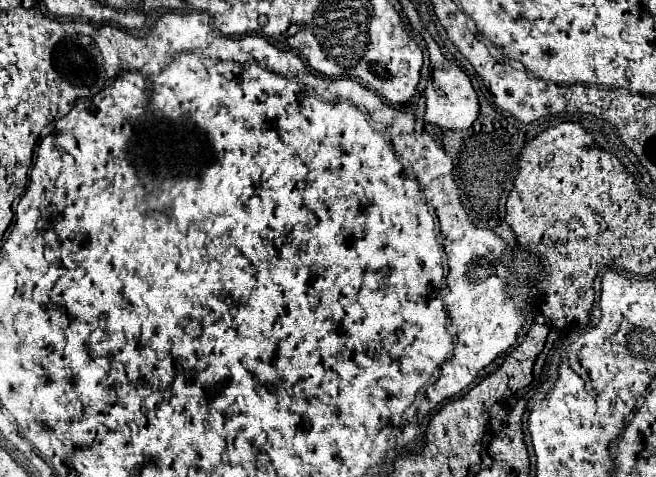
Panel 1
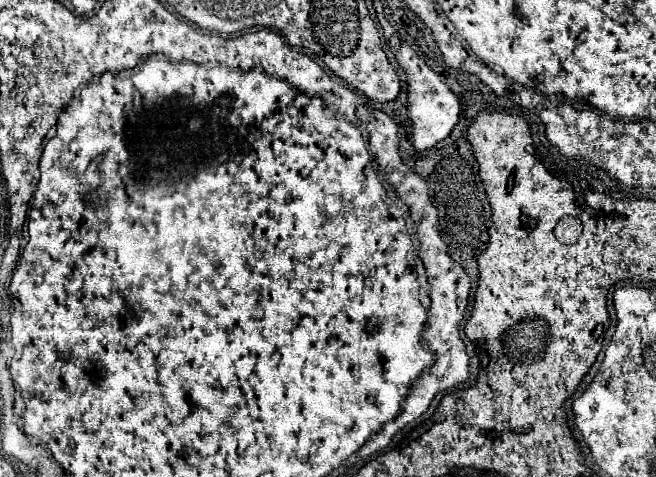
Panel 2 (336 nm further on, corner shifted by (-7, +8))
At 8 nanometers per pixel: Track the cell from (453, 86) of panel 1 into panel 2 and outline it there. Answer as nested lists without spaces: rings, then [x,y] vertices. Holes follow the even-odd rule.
[[[392,34],[388,38],[388,44],[390,44],[392,52],[396,54],[396,58],[408,78],[408,114],[412,120],[412,144],[416,150],[428,150],[434,144],[438,144],[440,140],[448,138],[448,134],[456,126],[456,122],[460,118],[460,100],[448,88],[448,84],[444,82],[444,76],[434,72],[424,62],[424,58],[420,58],[416,54],[416,50],[412,50],[410,42],[400,40],[396,34]]]

